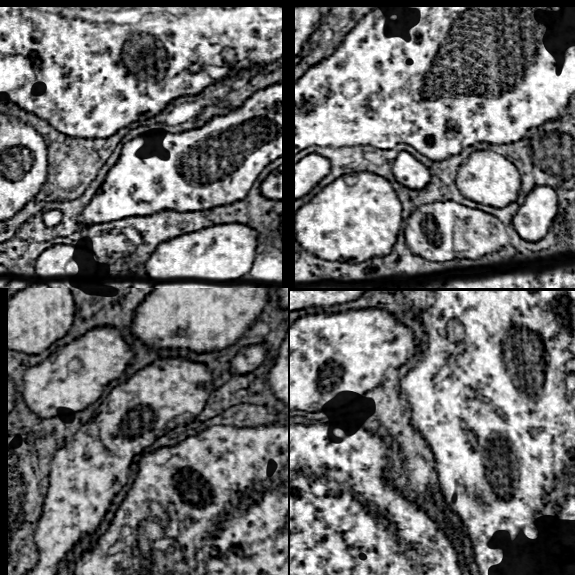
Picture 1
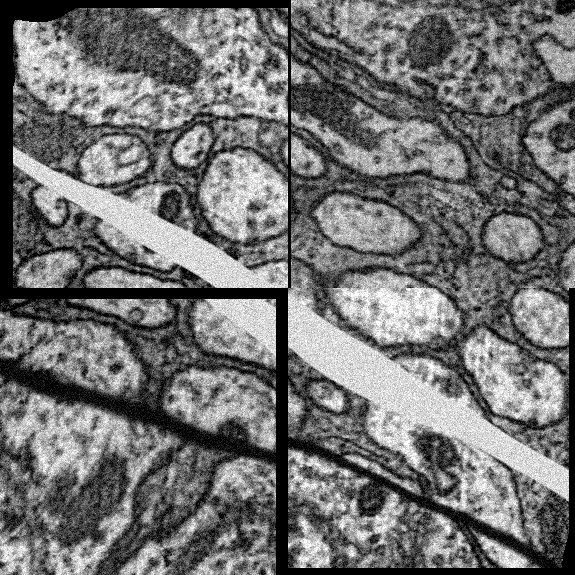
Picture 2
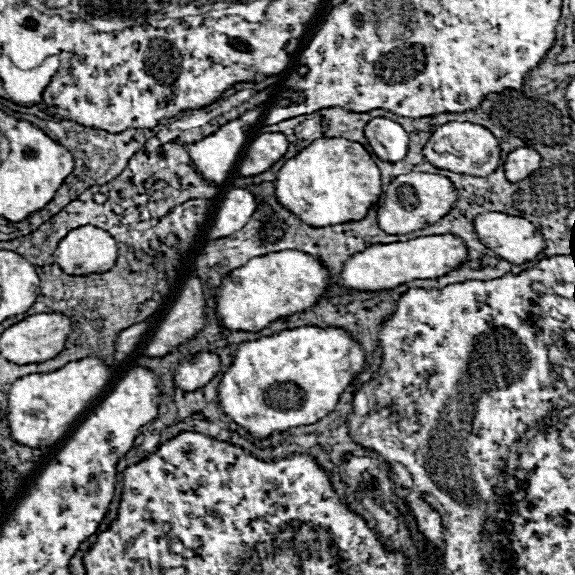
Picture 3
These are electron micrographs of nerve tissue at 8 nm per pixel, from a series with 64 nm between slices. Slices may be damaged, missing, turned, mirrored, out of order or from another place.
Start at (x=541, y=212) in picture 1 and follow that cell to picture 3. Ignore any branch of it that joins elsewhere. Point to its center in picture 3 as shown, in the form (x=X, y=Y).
(x=521, y=163)

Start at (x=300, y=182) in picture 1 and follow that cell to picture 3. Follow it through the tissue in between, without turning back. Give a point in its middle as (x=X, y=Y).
(x=255, y=157)

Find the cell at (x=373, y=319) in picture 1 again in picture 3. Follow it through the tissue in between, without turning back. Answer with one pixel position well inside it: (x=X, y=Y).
(x=291, y=381)

